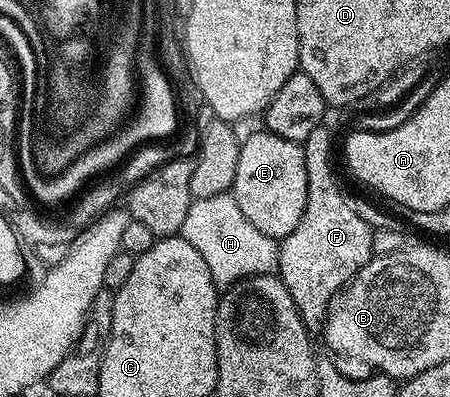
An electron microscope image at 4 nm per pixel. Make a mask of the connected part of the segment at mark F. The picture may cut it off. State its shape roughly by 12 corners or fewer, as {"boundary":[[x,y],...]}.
{"boundary":[[331,130],[302,142],[307,203],[277,277],[308,331],[370,262],[372,227],[331,167]]}

